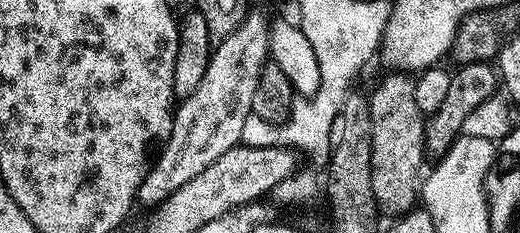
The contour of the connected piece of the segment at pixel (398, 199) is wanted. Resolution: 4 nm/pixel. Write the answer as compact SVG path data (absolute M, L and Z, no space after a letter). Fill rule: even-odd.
M389 71L386 77L374 87L373 93L368 94L371 107L371 187L373 197L378 206L392 215L408 213L418 204L421 187L423 184L423 172L427 150L425 148L425 123L426 114L419 111L415 104L415 80L408 72Z

